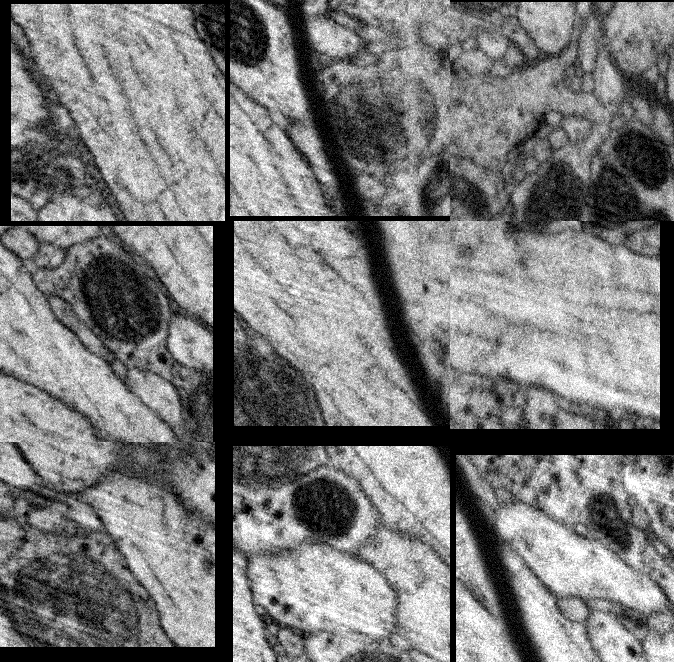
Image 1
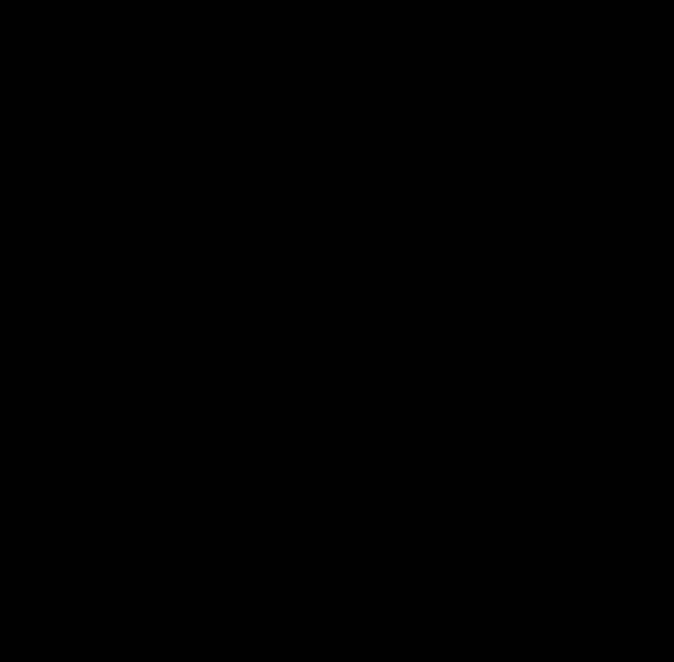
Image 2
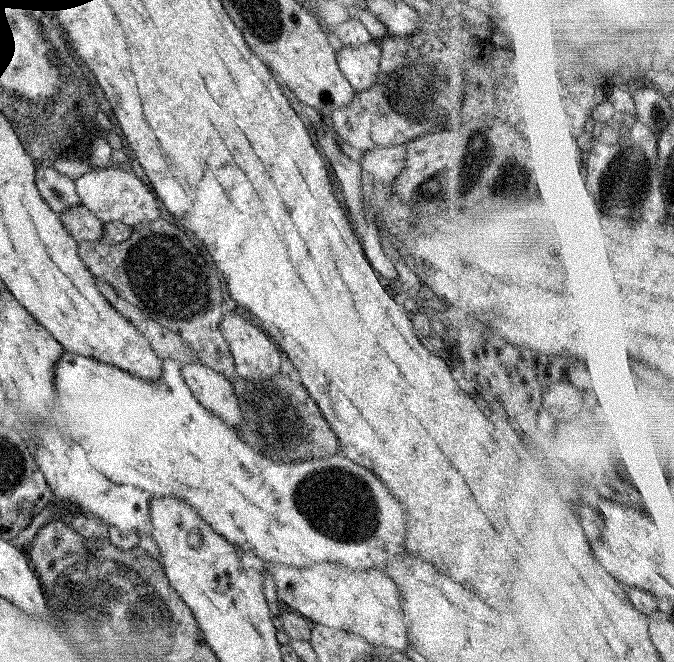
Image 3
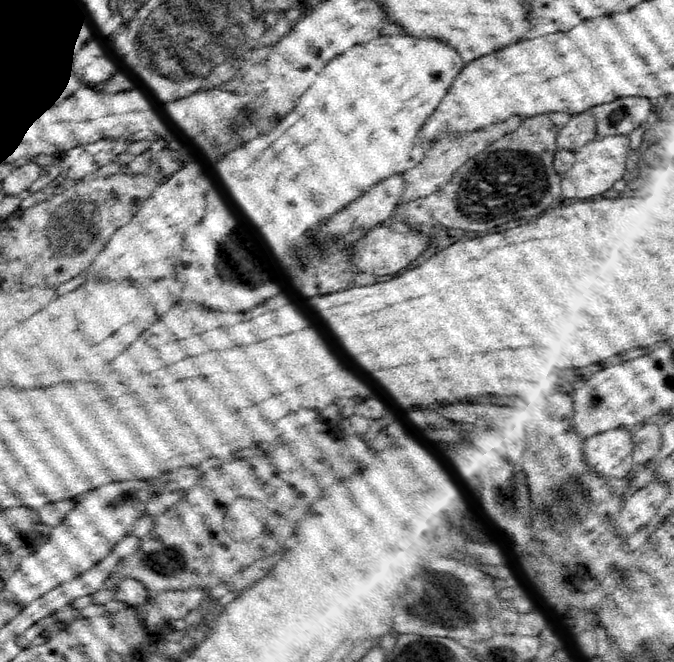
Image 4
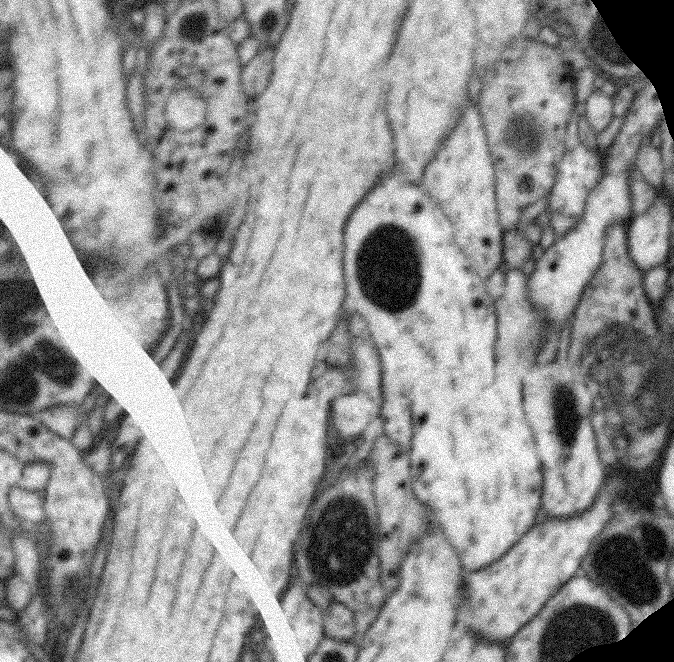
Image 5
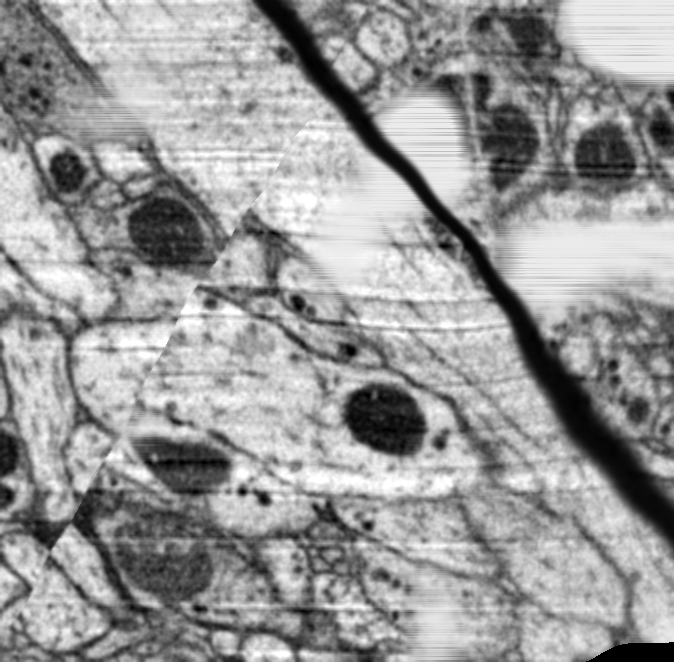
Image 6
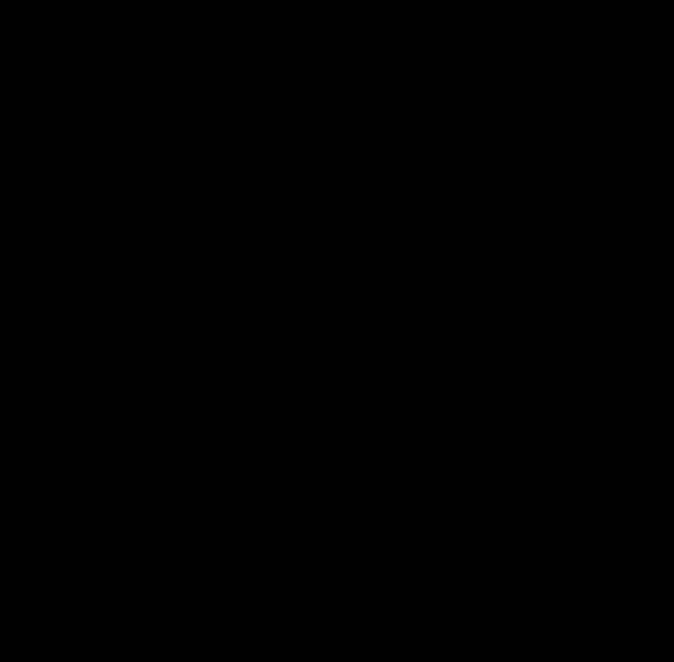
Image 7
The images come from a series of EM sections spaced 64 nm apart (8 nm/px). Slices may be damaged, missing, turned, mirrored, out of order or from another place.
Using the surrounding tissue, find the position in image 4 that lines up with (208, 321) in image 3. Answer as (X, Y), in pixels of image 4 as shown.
(444, 213)

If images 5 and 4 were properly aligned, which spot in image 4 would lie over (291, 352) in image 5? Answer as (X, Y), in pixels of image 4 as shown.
(352, 318)

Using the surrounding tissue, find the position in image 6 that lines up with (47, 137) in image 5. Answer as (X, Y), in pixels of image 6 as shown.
(640, 210)

